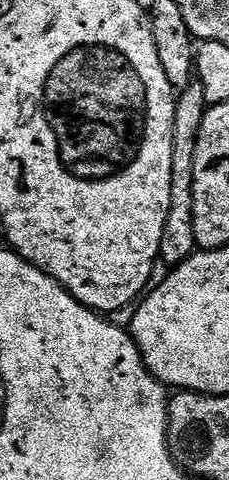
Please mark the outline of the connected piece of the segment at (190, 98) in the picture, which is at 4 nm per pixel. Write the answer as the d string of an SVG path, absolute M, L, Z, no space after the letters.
M192 81L188 86L184 87L176 95L177 103L175 104L175 128L173 129L173 147L171 148L171 208L167 212L167 224L163 224L163 240L161 241L161 253L159 255L160 261L166 267L172 268L178 266L183 260L187 260L198 249L197 241L193 239L195 236L195 220L193 219L193 181L195 180L195 144L199 140L199 128L203 124L203 116L207 109L207 103L203 96L203 84L199 81Z

